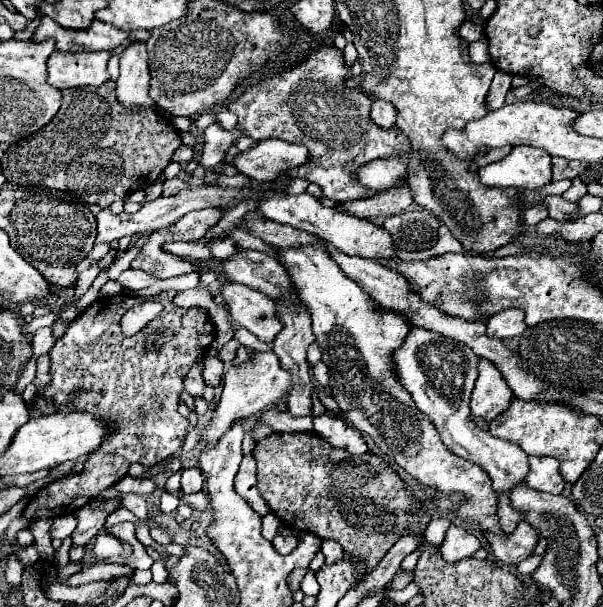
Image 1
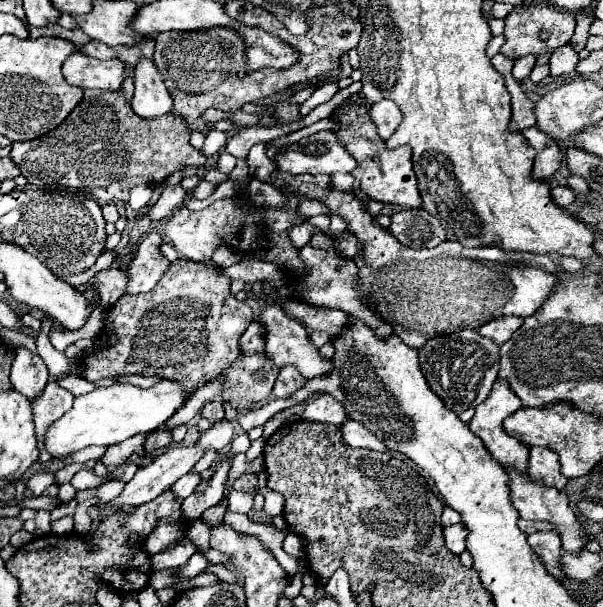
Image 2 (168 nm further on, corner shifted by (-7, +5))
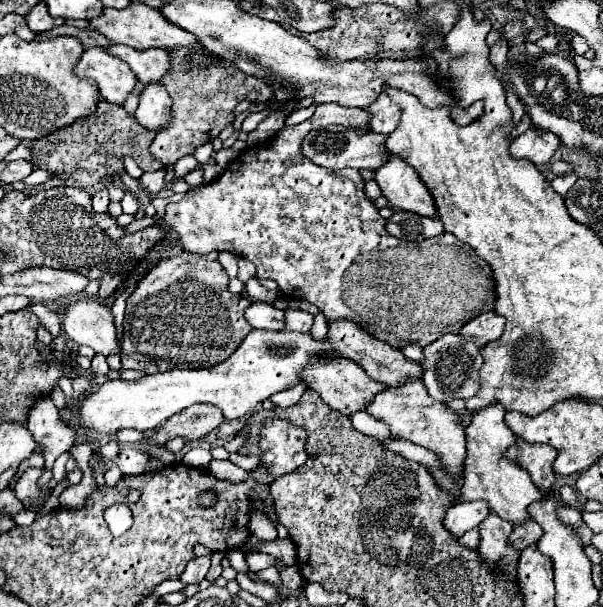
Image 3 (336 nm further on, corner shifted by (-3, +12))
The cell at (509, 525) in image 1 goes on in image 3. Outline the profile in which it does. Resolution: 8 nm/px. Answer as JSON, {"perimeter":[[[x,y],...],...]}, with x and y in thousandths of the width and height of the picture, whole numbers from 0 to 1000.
{"perimeter":[[[876,857],[872,863],[866,867],[856,867],[849,873],[849,880],[842,883],[842,893],[849,896],[849,903],[876,903],[882,896],[892,896],[896,893],[896,883],[899,883],[899,870],[896,863],[889,863],[886,857]]]}

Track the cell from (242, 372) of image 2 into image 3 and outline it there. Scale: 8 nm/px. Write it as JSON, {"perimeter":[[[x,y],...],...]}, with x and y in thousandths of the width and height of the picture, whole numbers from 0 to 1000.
{"perimeter":[[[418,544],[395,570],[395,577],[362,603],[335,610],[279,610],[216,629],[176,626],[163,646],[139,652],[129,672],[133,702],[172,715],[189,715],[202,705],[242,712],[328,662],[355,666],[368,675],[375,692],[391,692],[408,685],[451,649],[501,629],[501,610],[511,603],[517,586],[561,590],[564,583],[551,573],[544,557],[521,560],[514,550],[478,544]]]}

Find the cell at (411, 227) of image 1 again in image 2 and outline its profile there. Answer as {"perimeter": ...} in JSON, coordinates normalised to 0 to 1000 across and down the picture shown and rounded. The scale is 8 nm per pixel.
{"perimeter":[[[670,344],[650,354],[647,384],[673,407],[723,407],[740,397],[740,384],[723,357],[703,344]]]}

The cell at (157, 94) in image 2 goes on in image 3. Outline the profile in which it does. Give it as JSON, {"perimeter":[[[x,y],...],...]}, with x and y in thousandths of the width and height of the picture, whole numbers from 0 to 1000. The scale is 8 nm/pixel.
{"perimeter":[[[249,138],[235,148],[232,175],[222,194],[235,211],[245,211],[245,214],[272,214],[282,208],[285,161],[269,138]]]}

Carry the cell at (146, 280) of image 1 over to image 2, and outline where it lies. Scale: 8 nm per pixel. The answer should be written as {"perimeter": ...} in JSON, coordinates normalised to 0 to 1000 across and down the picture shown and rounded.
{"perimeter":[[[182,440],[176,446],[166,446],[153,460],[153,473],[166,486],[172,506],[192,499],[192,493],[206,483],[209,466],[212,466],[212,446],[199,440]]]}

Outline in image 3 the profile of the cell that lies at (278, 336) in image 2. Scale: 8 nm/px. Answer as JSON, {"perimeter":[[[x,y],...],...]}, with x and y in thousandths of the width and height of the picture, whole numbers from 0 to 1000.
{"perimeter":[[[557,590],[557,593],[517,593],[514,603],[507,603],[504,616],[501,616],[504,629],[511,633],[511,639],[524,643],[531,649],[531,656],[557,679],[570,682],[570,685],[584,685],[587,679],[607,675],[607,669],[620,659],[620,652],[627,646],[637,646],[637,633],[617,626],[607,613],[600,613],[600,606],[594,600],[587,600],[584,593],[574,590]]]}

